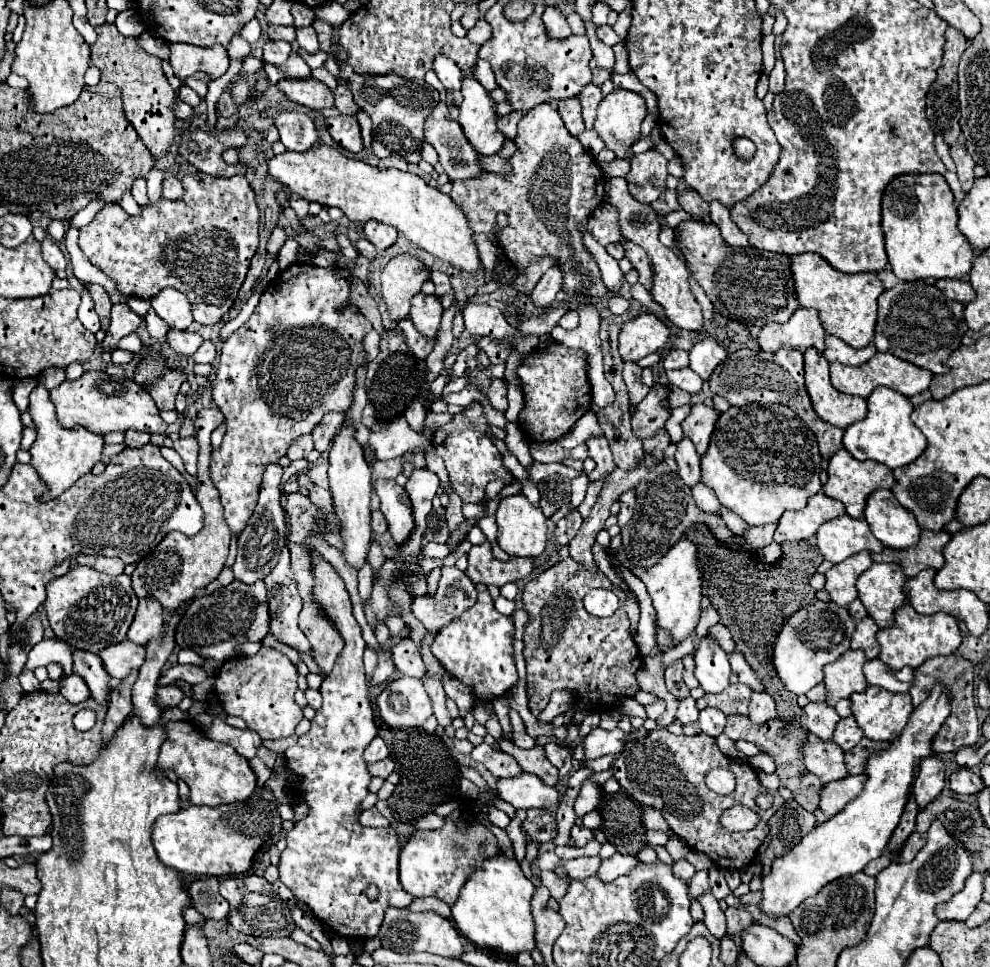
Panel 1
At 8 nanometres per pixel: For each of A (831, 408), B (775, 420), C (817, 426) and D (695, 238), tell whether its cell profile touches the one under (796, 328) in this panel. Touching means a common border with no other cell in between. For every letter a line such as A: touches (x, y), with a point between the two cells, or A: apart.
A: touches (813, 347)
B: apart
C: touches (782, 348)
D: touches (782, 323)

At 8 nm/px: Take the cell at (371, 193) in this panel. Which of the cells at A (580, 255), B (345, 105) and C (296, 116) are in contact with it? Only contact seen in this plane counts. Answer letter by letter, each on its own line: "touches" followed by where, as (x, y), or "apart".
A: touches (462, 211)
B: apart
C: touches (300, 151)

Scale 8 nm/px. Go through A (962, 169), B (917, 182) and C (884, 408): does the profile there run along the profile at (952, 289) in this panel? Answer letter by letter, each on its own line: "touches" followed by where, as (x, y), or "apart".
A: apart
B: touches (950, 278)
C: apart

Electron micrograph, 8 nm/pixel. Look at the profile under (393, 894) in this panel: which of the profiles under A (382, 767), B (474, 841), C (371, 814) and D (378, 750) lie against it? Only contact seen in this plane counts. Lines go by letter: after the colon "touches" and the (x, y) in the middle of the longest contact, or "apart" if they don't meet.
A: touches (369, 771)
B: touches (398, 874)
C: touches (370, 827)
D: touches (366, 747)

